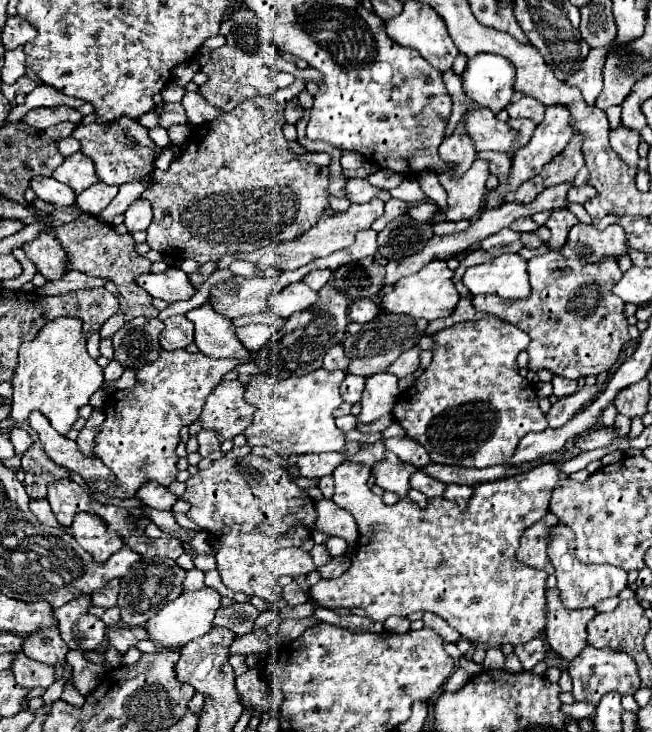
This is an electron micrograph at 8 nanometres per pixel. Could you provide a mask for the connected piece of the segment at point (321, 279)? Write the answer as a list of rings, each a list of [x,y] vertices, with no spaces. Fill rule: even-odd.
[[[312,270],[308,276],[304,276],[304,284],[308,284],[312,290],[320,290],[332,276],[332,270]]]

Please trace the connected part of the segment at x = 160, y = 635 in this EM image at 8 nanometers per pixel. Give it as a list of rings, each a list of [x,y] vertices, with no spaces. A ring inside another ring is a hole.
[[[214,588],[182,592],[176,600],[168,602],[152,620],[146,622],[144,630],[148,632],[148,640],[152,640],[158,650],[180,650],[184,644],[192,642],[198,636],[204,636],[212,628],[214,612],[220,606],[220,598],[222,596]]]

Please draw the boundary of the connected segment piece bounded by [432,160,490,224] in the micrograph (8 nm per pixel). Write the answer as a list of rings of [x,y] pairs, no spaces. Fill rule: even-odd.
[[[476,160],[460,180],[454,180],[452,172],[440,174],[440,184],[444,184],[444,190],[448,192],[448,206],[446,210],[438,208],[432,224],[470,220],[476,216],[484,206],[484,196],[488,192],[484,184],[488,176],[488,162],[484,160]]]

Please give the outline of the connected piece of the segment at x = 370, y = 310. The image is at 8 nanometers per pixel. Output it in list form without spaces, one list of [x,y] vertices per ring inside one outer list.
[[[360,298],[350,306],[350,320],[358,324],[368,324],[378,316],[378,308],[370,298]]]

